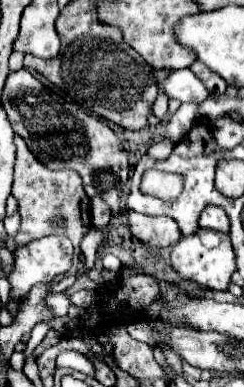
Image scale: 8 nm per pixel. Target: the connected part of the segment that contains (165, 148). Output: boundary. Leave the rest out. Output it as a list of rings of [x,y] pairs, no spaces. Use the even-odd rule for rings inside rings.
[[[167,139],[152,143],[147,153],[156,159],[166,159],[172,152],[174,145]]]

